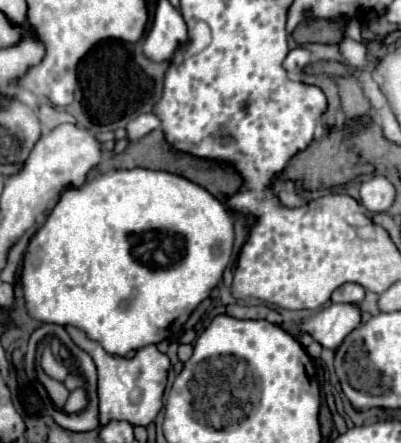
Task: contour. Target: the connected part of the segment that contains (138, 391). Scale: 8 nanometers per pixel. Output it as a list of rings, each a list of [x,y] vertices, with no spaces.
[[[65,327],[69,337],[75,345],[79,345],[85,353],[91,355],[91,359],[97,365],[97,395],[99,395],[99,425],[107,425],[113,419],[129,421],[131,425],[143,425],[147,427],[157,413],[163,407],[163,393],[167,387],[167,371],[171,367],[171,361],[165,353],[161,353],[155,345],[147,345],[139,349],[131,357],[119,357],[109,355],[97,341],[91,341],[85,337],[83,331],[75,327]]]

